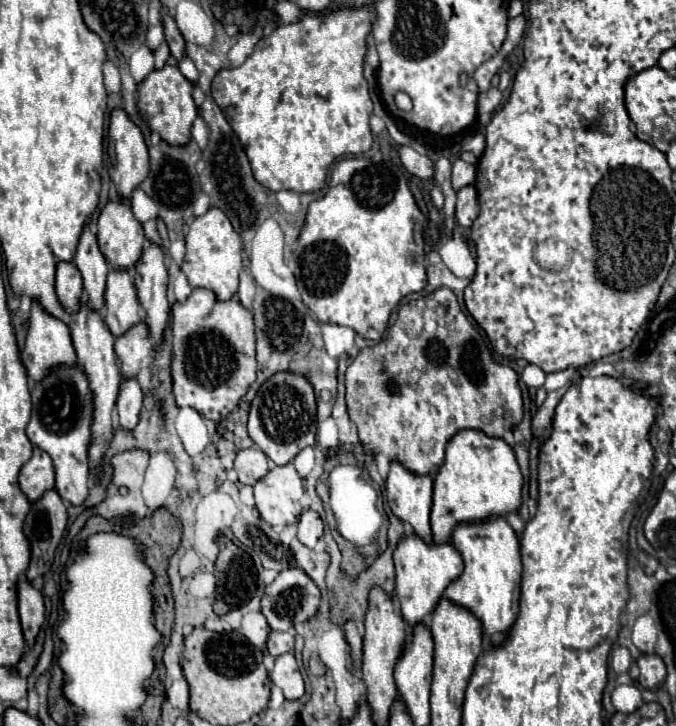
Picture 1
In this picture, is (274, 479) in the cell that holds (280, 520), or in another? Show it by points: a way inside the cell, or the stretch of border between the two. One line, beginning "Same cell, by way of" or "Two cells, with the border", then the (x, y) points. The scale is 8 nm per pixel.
Same cell, by way of (282, 500)

